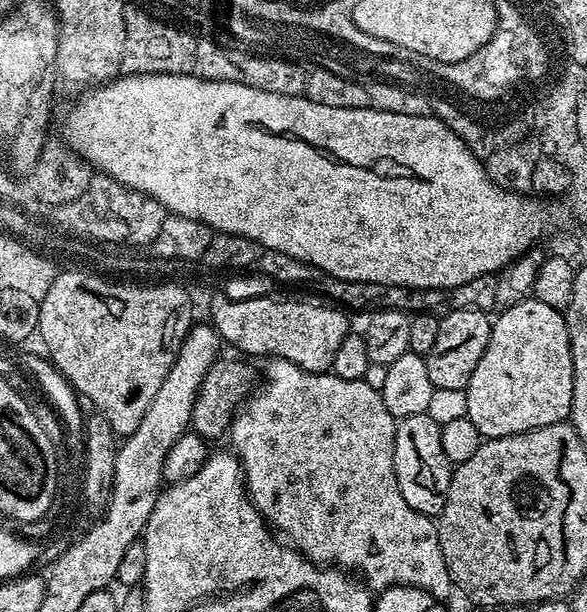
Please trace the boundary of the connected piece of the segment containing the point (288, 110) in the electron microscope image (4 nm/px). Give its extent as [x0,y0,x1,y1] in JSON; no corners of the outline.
[65,72,539,292]

